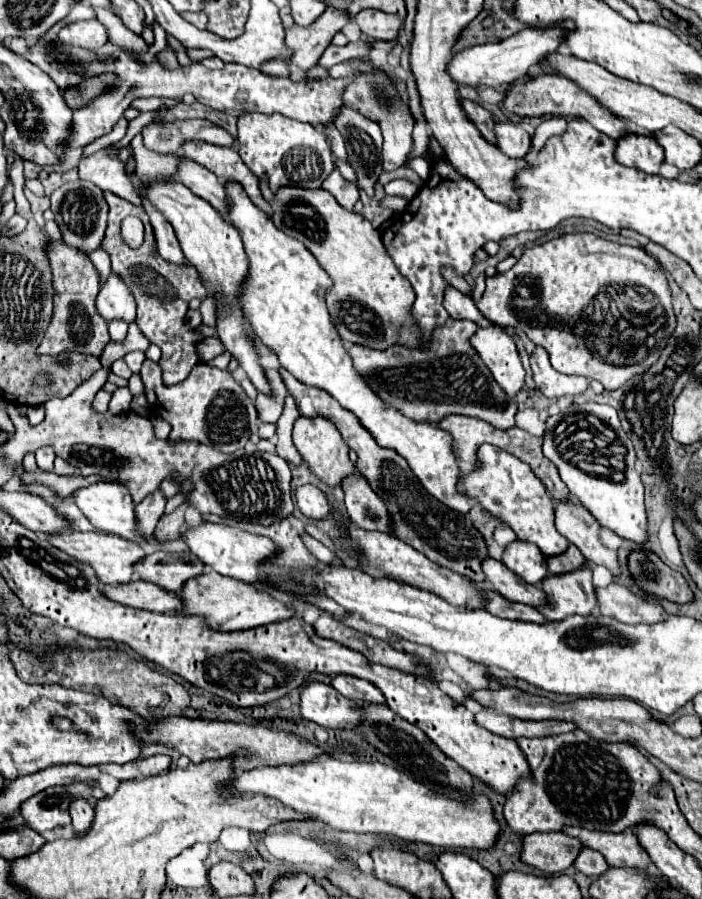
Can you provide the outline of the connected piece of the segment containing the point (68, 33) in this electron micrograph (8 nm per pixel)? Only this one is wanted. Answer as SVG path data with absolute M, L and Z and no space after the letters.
M88 19L88 21L68 23L66 27L62 27L60 39L64 43L96 51L96 49L100 49L102 45L108 43L108 31L100 21Z

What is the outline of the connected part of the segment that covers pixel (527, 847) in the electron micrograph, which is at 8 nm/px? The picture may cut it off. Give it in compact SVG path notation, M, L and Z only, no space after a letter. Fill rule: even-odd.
M562 831L532 833L524 837L522 861L548 873L562 873L568 869L582 849L582 841Z

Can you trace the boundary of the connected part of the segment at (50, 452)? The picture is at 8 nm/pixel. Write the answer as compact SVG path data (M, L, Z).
M40 447L38 451L36 451L36 463L38 463L38 467L40 469L44 469L44 471L52 471L52 463L54 463L54 449L50 449L50 447Z

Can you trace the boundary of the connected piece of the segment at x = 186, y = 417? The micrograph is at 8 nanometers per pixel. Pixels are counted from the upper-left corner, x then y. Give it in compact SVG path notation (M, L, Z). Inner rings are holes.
M146 359L142 365L142 381L150 411L172 425L170 441L198 441L224 453L242 449L250 435L258 431L258 415L254 403L228 371L198 363L186 381L178 385L164 385L158 363Z

